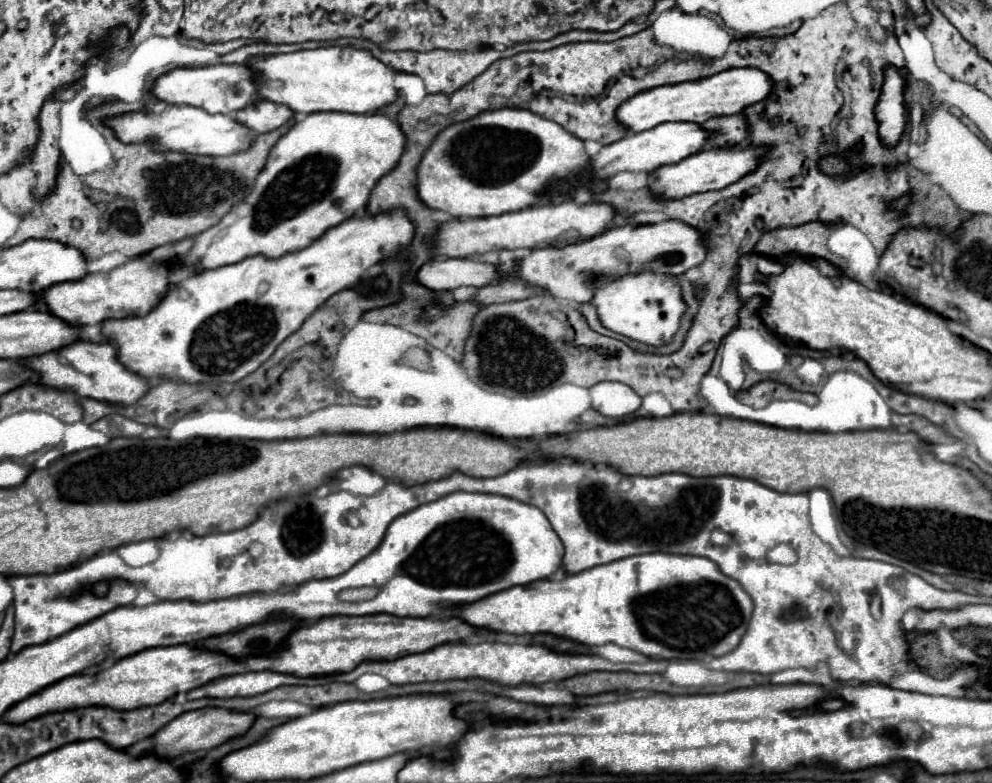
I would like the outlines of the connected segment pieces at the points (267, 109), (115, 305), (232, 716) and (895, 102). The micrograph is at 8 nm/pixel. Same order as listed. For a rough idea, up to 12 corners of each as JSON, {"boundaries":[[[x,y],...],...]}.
{"boundaries":[[[255,102],[233,114],[249,130],[263,134],[293,116],[287,106]],[[135,258],[35,292],[69,326],[145,316],[167,268]],[[185,712],[153,740],[159,758],[211,750],[243,736],[253,712]],[[885,70],[875,108],[879,136],[895,146],[905,126],[903,78]]]}

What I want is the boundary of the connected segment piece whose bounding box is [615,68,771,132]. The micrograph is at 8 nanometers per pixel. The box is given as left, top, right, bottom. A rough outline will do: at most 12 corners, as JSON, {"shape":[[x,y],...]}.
{"shape":[[731,68],[659,86],[617,108],[627,132],[703,124],[763,100],[771,78]]}

